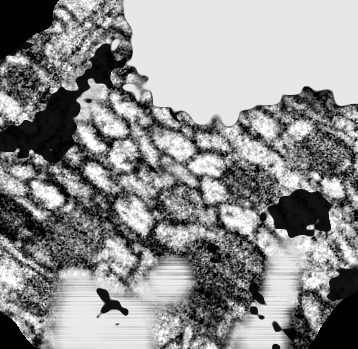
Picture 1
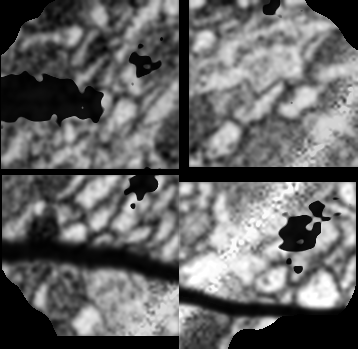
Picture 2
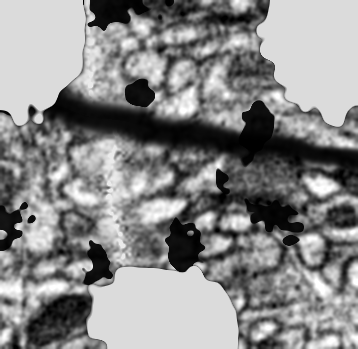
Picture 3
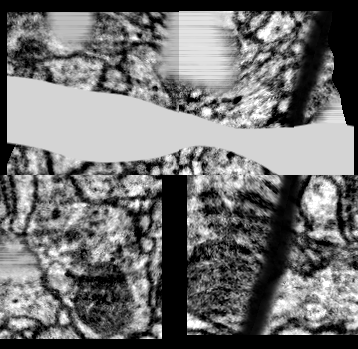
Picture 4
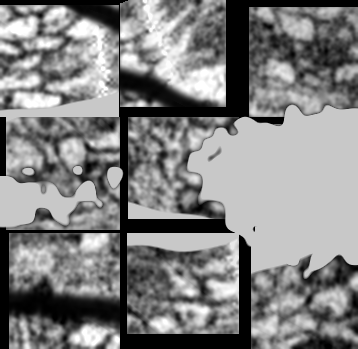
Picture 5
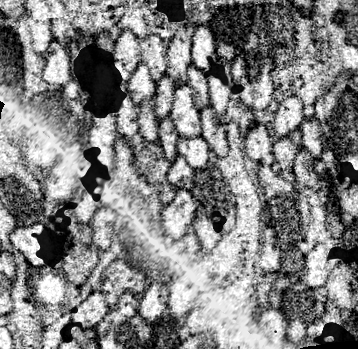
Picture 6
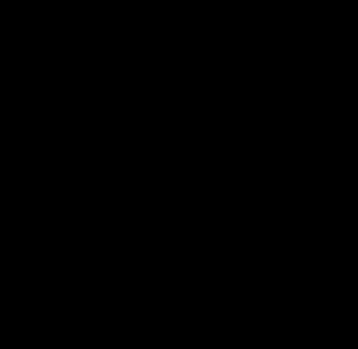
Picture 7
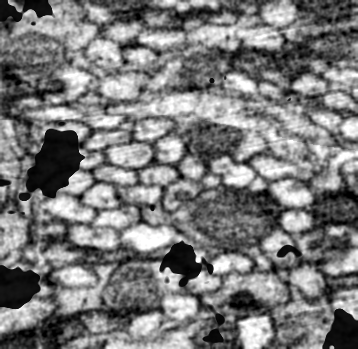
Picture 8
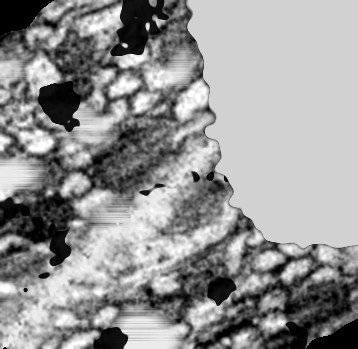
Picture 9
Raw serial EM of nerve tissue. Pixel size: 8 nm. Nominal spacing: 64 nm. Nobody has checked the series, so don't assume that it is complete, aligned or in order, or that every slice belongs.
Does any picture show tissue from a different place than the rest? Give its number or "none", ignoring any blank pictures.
4

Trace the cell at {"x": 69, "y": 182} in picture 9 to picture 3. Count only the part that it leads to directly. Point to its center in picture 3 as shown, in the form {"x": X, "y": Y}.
{"x": 319, "y": 184}

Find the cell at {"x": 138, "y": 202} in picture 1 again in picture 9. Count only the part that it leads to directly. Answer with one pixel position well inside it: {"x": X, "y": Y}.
{"x": 198, "y": 95}

